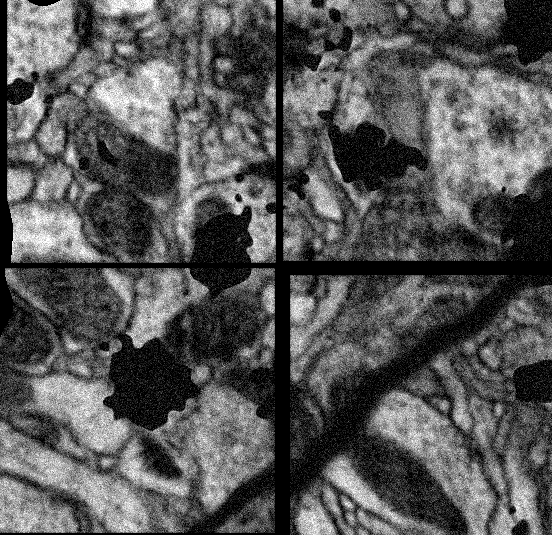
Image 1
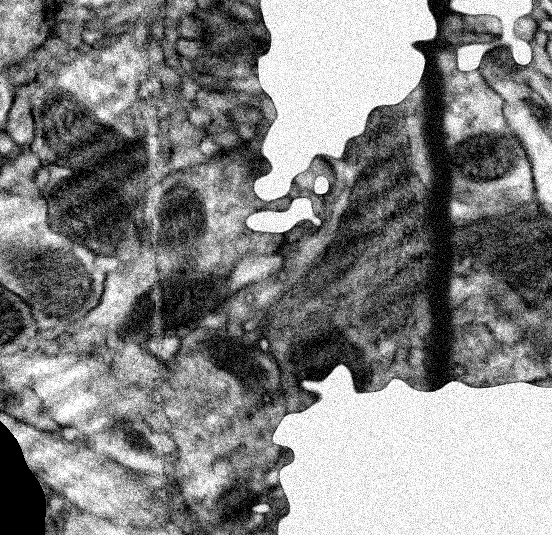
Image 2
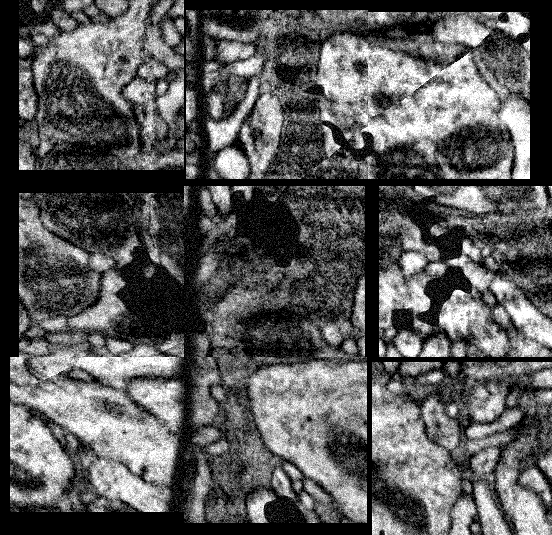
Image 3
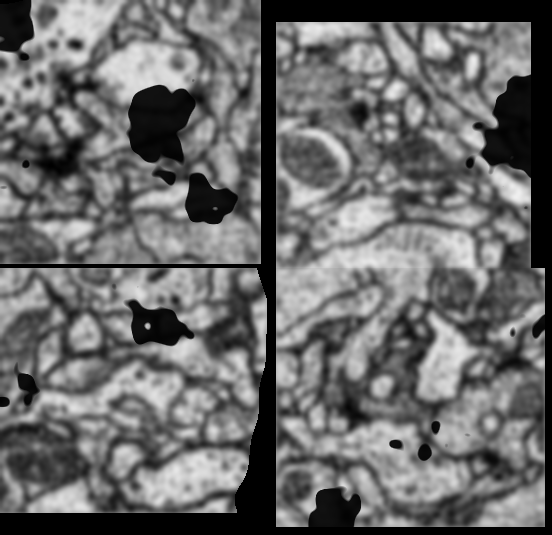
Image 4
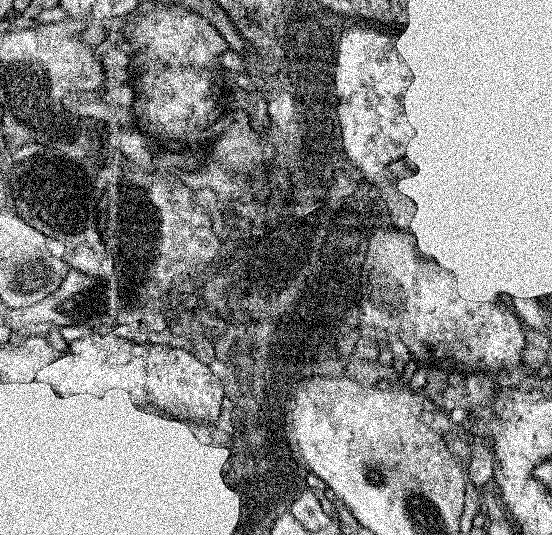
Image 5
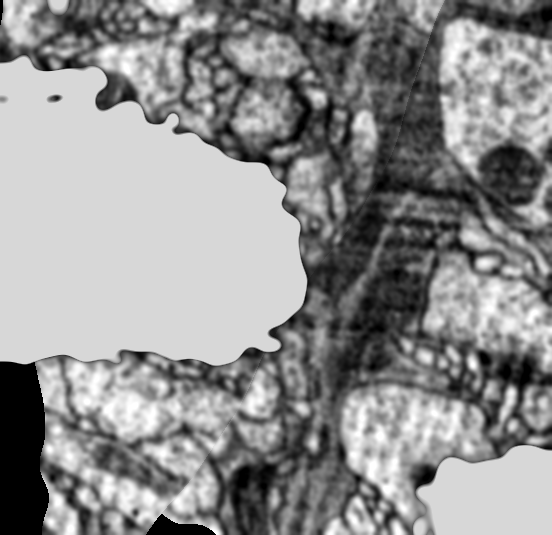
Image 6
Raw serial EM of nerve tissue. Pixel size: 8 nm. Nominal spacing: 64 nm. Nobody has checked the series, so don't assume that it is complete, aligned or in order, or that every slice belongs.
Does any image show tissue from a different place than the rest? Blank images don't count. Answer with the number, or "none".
4

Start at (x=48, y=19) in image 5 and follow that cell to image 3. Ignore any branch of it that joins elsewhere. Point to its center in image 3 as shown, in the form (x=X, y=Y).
(x=113, y=5)

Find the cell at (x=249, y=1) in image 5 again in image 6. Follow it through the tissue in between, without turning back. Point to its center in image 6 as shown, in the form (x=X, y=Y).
(x=338, y=9)

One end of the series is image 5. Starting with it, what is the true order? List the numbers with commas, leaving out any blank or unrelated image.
5, 6, 3, 2, 1

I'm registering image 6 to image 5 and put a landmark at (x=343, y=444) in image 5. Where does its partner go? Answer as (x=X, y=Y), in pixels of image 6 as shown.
(x=395, y=452)

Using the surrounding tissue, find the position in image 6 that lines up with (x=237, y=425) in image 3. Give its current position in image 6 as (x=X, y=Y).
(x=318, y=444)

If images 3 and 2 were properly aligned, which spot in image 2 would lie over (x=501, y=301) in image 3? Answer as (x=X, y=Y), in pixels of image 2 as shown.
(x=481, y=312)

